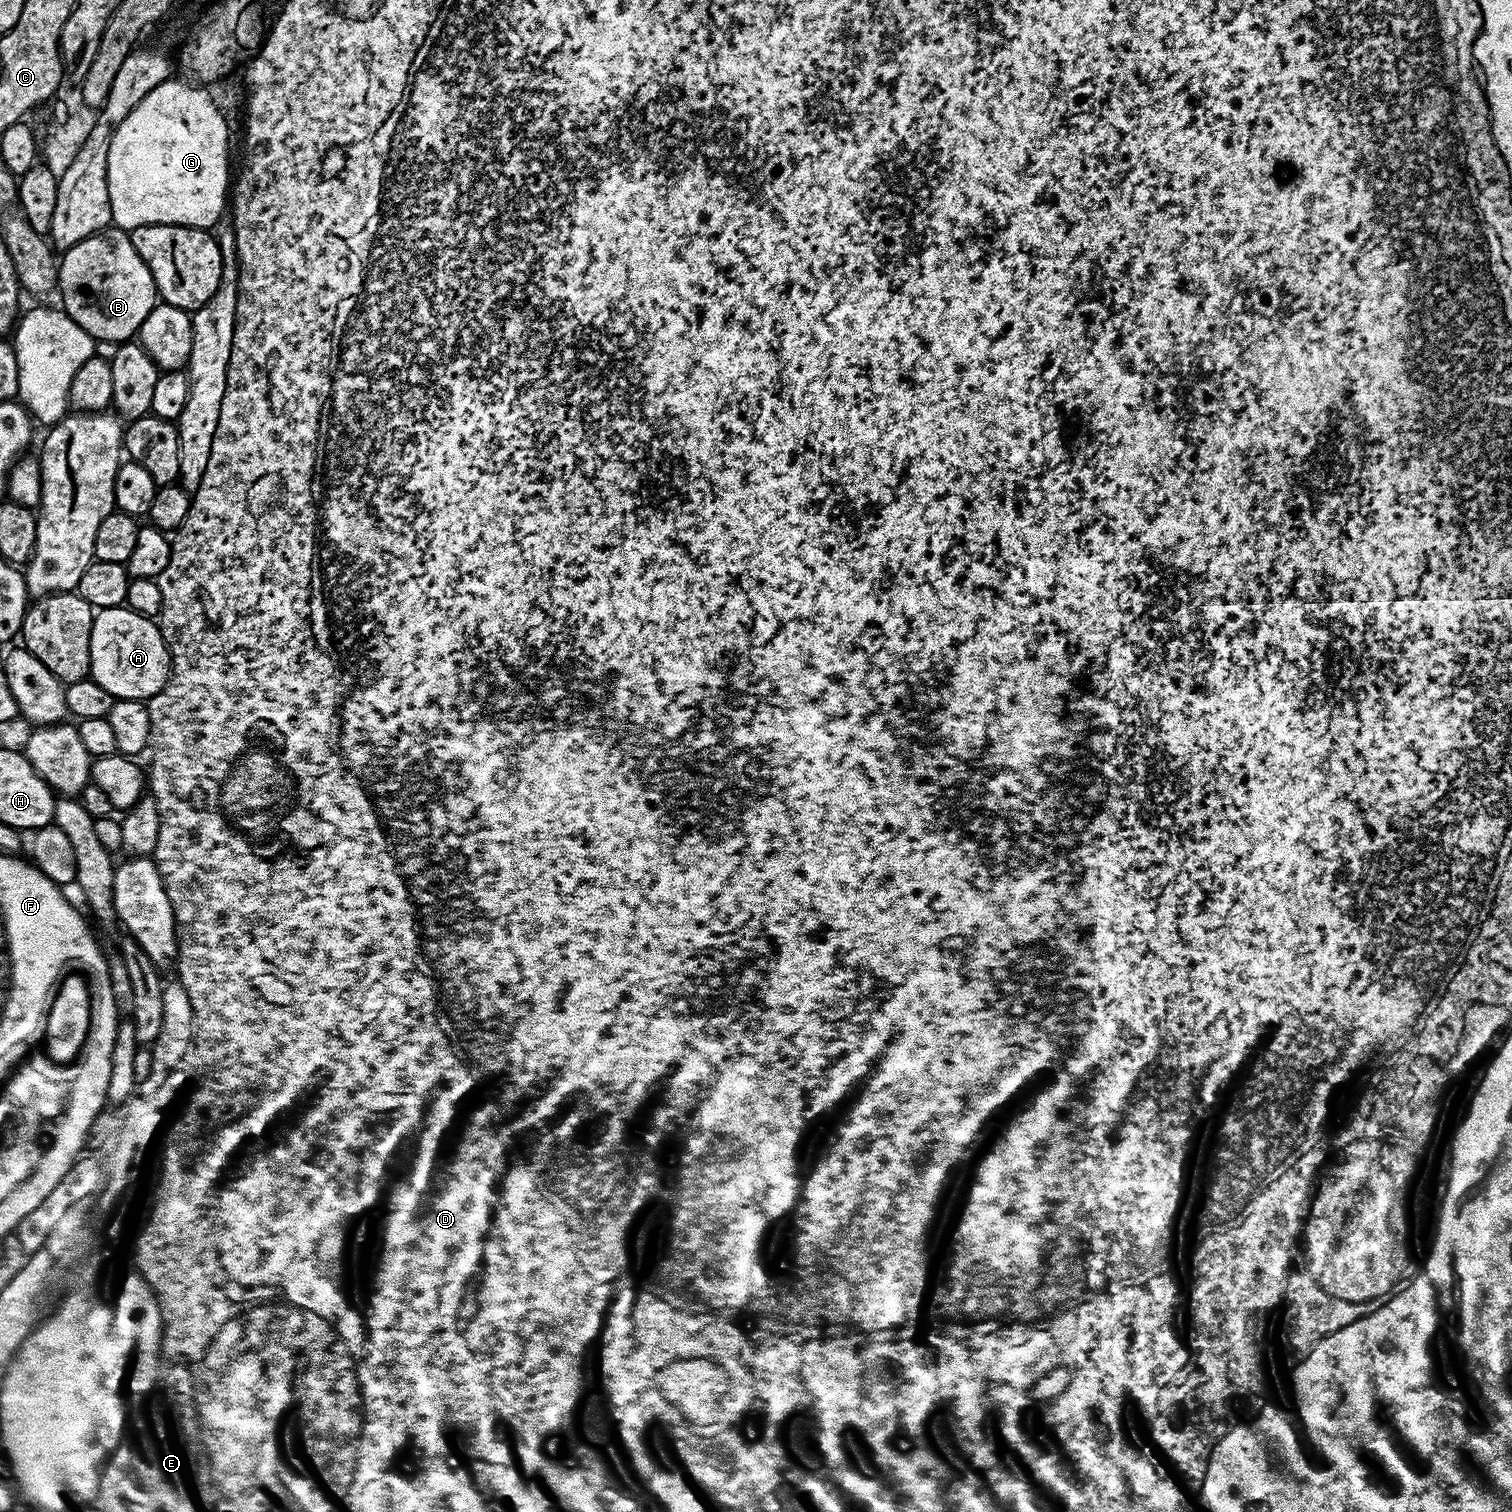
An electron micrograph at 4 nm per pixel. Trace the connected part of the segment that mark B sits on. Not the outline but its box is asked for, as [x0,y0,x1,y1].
[58,226,158,342]

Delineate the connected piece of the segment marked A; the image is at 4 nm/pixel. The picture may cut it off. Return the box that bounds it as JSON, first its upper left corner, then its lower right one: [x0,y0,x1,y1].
[90,606,170,702]

